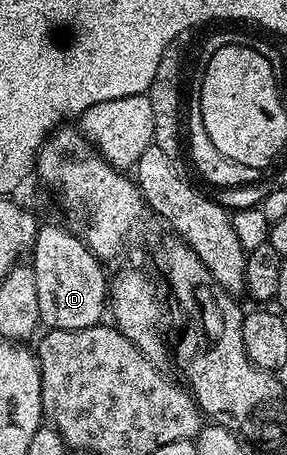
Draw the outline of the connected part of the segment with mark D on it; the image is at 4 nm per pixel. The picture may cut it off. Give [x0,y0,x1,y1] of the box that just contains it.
[29,223,109,329]

